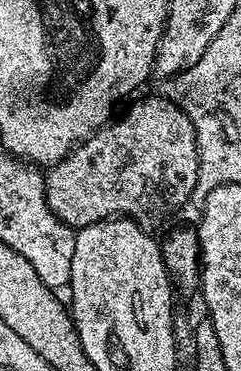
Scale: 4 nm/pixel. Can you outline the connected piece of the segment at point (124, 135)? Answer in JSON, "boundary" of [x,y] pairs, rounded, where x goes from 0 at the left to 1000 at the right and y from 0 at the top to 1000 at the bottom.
{"boundary":[[[680,256],[647,259],[556,270],[519,307],[506,302],[465,332],[382,358],[237,442],[199,447],[178,477],[187,534],[257,601],[315,623],[452,585],[539,585],[581,617],[635,623],[784,528],[805,528],[834,434],[817,423],[817,356],[801,326],[726,275]]]}

